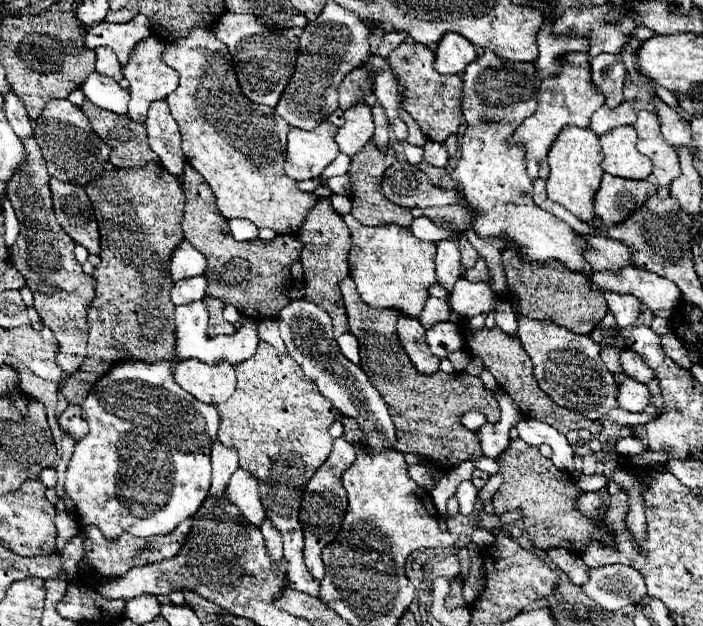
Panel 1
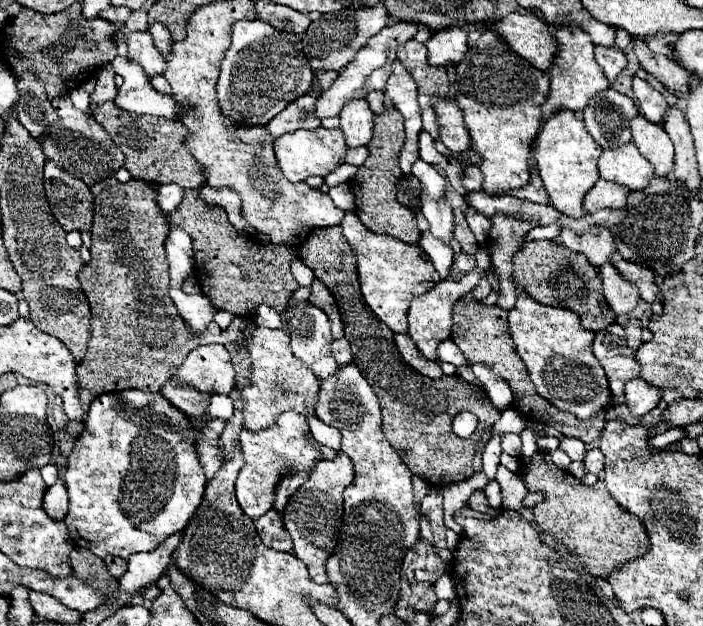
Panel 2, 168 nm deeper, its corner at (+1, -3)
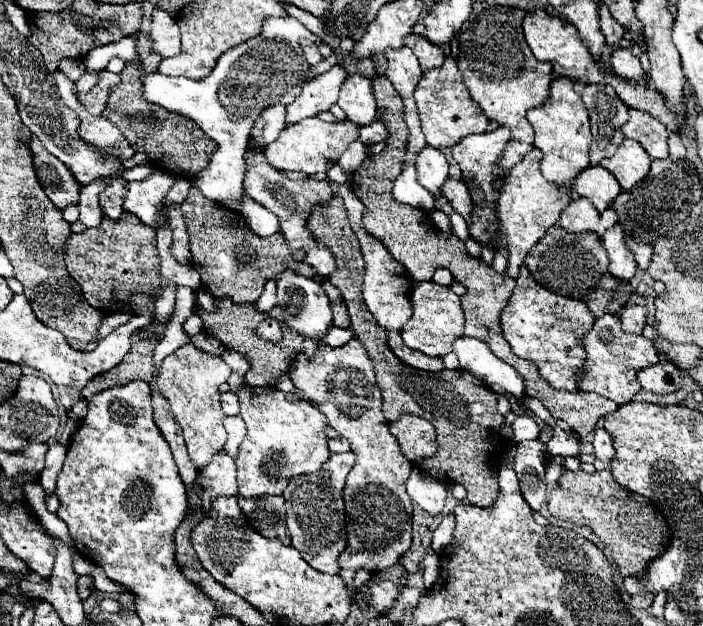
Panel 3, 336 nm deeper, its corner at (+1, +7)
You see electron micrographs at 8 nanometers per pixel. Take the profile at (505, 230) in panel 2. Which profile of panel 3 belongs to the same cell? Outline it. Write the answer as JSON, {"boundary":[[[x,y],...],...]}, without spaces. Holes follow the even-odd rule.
{"boundary":[[[532,148],[522,162],[518,162],[508,176],[504,178],[504,186],[500,190],[498,200],[498,220],[500,220],[500,238],[502,244],[508,248],[510,264],[506,274],[516,278],[518,270],[530,252],[530,248],[546,234],[550,226],[558,224],[560,212],[570,204],[572,200],[572,186],[570,184],[552,184],[548,182],[540,172],[540,160],[542,154],[538,148]]]}

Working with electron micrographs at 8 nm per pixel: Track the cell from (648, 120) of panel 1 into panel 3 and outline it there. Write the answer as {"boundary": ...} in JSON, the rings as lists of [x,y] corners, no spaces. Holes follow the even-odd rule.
{"boundary":[[[630,110],[628,122],[622,126],[626,138],[636,140],[652,158],[668,158],[668,130],[646,112]]]}

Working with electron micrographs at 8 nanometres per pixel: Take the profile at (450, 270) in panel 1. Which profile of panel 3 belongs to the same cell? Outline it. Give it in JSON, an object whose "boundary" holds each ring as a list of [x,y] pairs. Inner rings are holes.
{"boundary":[[[426,146],[418,154],[418,182],[434,196],[442,192],[442,184],[448,178],[448,160],[442,150]]]}

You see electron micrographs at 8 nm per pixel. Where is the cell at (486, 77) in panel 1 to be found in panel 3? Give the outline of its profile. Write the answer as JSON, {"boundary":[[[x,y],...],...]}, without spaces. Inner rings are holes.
{"boundary":[[[492,6],[482,10],[470,24],[460,32],[460,52],[458,52],[458,70],[464,76],[464,84],[468,86],[472,98],[478,102],[486,118],[496,122],[498,126],[506,126],[512,132],[508,150],[500,158],[498,166],[512,170],[524,154],[532,148],[534,130],[526,120],[526,112],[530,108],[546,102],[550,82],[552,82],[552,66],[548,62],[540,62],[530,52],[524,34],[522,20],[526,12],[510,6]]]}

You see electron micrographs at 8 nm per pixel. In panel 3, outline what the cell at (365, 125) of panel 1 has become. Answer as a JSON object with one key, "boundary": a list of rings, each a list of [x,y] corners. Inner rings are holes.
{"boundary":[[[352,74],[340,88],[338,106],[346,112],[348,120],[366,126],[374,122],[376,116],[376,100],[372,90],[372,80],[364,78],[362,74]]]}

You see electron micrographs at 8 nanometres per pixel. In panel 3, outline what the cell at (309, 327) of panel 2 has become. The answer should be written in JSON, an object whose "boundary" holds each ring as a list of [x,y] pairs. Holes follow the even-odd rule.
{"boundary":[[[286,268],[278,280],[278,296],[278,304],[284,310],[284,320],[292,330],[314,340],[322,340],[328,334],[328,328],[332,326],[332,306],[324,294],[324,288],[316,280],[306,278],[292,268]]]}

